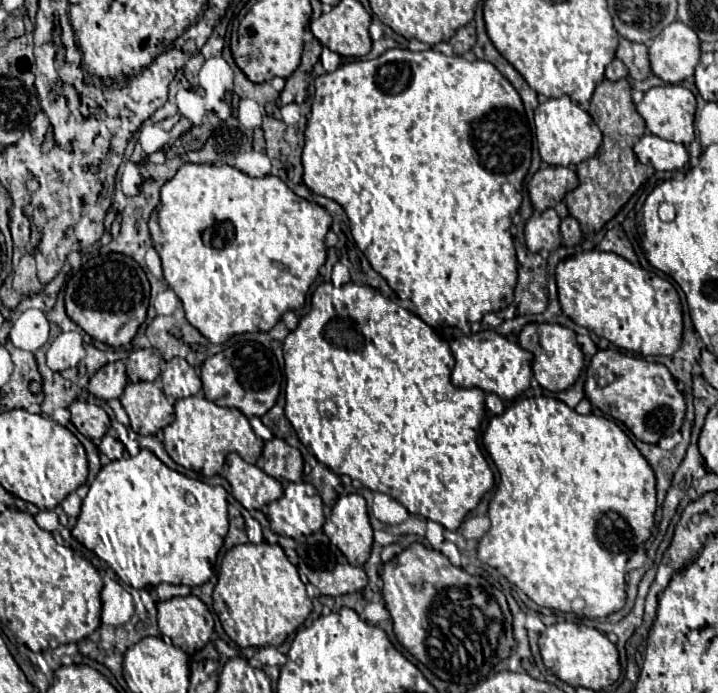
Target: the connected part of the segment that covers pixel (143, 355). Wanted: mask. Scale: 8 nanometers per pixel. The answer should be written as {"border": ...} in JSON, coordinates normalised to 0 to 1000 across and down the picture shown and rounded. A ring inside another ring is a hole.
{"border":[[[216,502],[188,505],[177,517],[177,540],[182,550],[216,551],[224,537],[224,511]]]}

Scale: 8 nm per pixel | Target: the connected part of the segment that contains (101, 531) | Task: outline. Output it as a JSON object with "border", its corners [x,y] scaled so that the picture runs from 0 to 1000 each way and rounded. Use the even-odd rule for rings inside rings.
{"border":[[[196,649],[191,658],[182,658],[182,661],[174,661],[174,664],[157,664],[152,667],[149,672],[143,672],[138,678],[138,684],[132,687],[132,693],[127,696],[124,701],[124,710],[121,716],[116,719],[116,730],[113,730],[113,742],[107,745],[107,756],[104,762],[99,765],[99,771],[121,791],[121,794],[130,797],[138,807],[146,808],[157,823],[160,828],[174,840],[174,843],[182,843],[185,848],[202,848],[202,846],[219,846],[224,840],[233,840],[233,843],[258,843],[258,846],[280,846],[286,843],[294,831],[297,831],[297,820],[299,820],[299,811],[302,811],[302,797],[305,791],[311,788],[311,776],[316,771],[319,760],[318,746],[318,723],[316,710],[311,701],[294,701],[294,698],[286,698],[280,693],[269,693],[269,690],[260,690],[258,684],[249,684],[247,678],[238,678],[233,675],[210,649]]]}

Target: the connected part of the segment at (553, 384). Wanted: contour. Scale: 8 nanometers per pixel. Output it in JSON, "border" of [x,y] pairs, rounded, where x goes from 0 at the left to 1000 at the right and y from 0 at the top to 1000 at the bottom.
{"border":[[[731,468],[723,482],[723,499],[742,511],[742,540],[745,548],[765,566],[784,566],[804,548],[812,531],[812,508],[804,496],[801,479],[781,468]]]}

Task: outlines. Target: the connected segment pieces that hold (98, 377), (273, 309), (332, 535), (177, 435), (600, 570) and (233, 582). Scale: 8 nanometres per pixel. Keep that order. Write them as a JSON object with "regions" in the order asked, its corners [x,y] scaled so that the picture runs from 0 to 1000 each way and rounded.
{"regions":[[[[169,519],[152,522],[143,531],[138,531],[127,548],[121,563],[135,571],[138,577],[157,577],[166,574],[171,560],[177,554],[177,540],[174,540],[174,525]]],[[[260,234],[224,271],[224,291],[219,297],[219,315],[213,317],[213,323],[208,323],[208,335],[210,335],[210,343],[213,343],[213,355],[216,355],[216,361],[219,361],[221,372],[224,372],[224,381],[227,381],[230,407],[249,427],[249,433],[255,436],[258,459],[291,494],[311,496],[316,488],[322,488],[327,482],[338,482],[338,479],[372,479],[372,476],[377,476],[391,462],[394,450],[411,447],[411,444],[422,442],[425,424],[428,424],[430,413],[436,410],[436,404],[444,395],[444,387],[455,375],[455,359],[451,346],[458,326],[461,326],[461,312],[458,312],[458,306],[450,297],[444,297],[439,291],[430,291],[425,286],[416,286],[386,254],[375,251],[375,254],[366,254],[366,257],[352,257],[352,254],[344,254],[336,245],[330,245],[325,240],[316,240],[316,237],[313,240],[297,240],[297,237],[266,237],[266,234]]],[[[483,713],[475,716],[461,739],[461,747],[453,753],[450,768],[455,771],[455,776],[461,779],[461,785],[467,785],[481,805],[486,808],[486,814],[492,817],[506,817],[514,808],[517,799],[517,788],[519,788],[519,765],[514,756],[514,745],[511,745],[511,727],[508,719],[500,713]]],[[[280,569],[247,577],[244,606],[227,623],[227,642],[241,665],[286,690],[294,690],[308,678],[308,667],[319,652],[330,652],[338,664],[358,670],[366,649],[366,635],[352,623],[347,606],[330,589],[302,586]]],[[[753,571],[753,574],[723,574],[717,580],[712,580],[701,597],[687,600],[687,606],[681,609],[681,615],[673,626],[673,644],[681,652],[684,664],[689,667],[698,693],[695,693],[695,701],[681,724],[678,742],[684,747],[684,762],[667,779],[664,805],[673,814],[689,820],[695,828],[701,828],[712,843],[726,848],[748,874],[759,874],[759,877],[781,880],[781,883],[798,883],[798,886],[815,889],[815,892],[840,892],[840,889],[848,889],[848,886],[865,880],[870,872],[873,808],[882,799],[882,794],[887,794],[887,788],[893,788],[904,776],[907,759],[909,759],[909,742],[912,742],[912,730],[915,730],[912,684],[909,684],[904,667],[893,658],[893,652],[876,635],[876,629],[859,615],[859,609],[854,609],[843,600],[829,600],[829,597],[809,600],[801,592],[795,592],[792,586],[787,586],[781,577]]],[[[336,785],[325,788],[311,805],[297,851],[297,880],[330,932],[391,932],[397,921],[425,898],[435,882],[435,866],[414,820],[400,808],[389,785]]]]}

